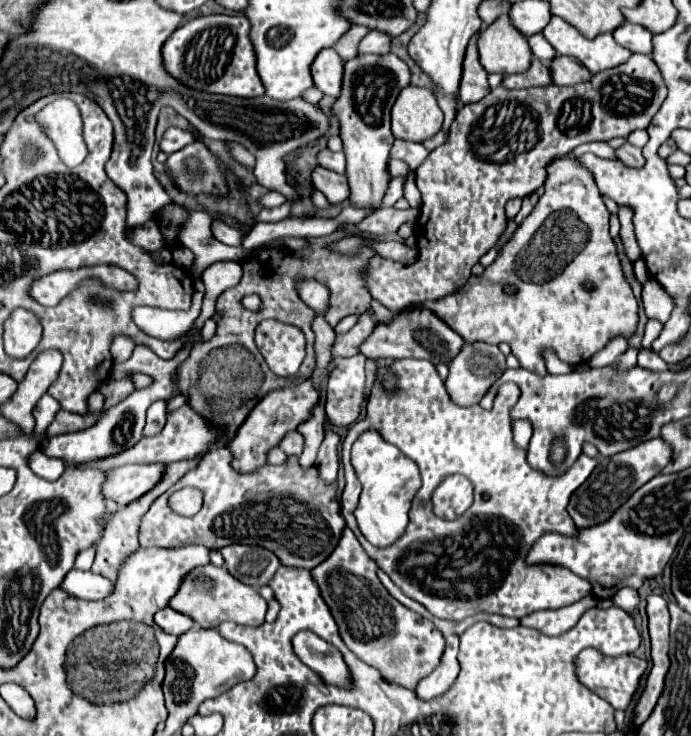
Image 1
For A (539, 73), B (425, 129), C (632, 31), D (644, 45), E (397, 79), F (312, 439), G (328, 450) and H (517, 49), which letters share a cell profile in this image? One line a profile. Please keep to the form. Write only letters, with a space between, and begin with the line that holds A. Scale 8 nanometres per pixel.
A
B
C D
E
F
G
H

